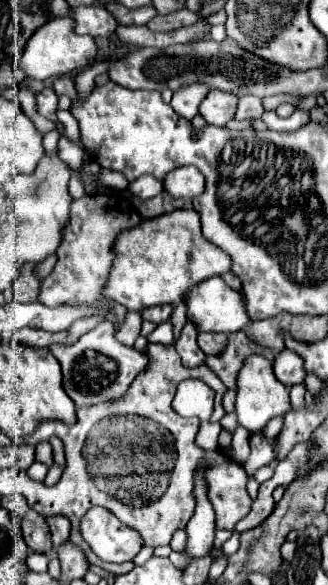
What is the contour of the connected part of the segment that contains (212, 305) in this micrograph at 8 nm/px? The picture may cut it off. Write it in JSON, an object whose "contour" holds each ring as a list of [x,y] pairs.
{"contour":[[[220,276],[202,280],[200,284],[192,286],[184,294],[184,304],[186,304],[188,320],[194,322],[200,332],[226,332],[226,334],[230,334],[234,330],[242,330],[244,324],[250,320],[242,300],[240,300],[240,294],[236,290],[232,290],[230,286],[226,286]]]}

